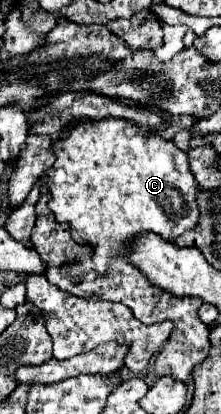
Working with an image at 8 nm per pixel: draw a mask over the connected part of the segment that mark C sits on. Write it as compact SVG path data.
M121 117L71 119L65 129L67 137L53 141L55 163L47 171L47 187L51 191L49 209L59 223L67 221L71 225L71 235L75 241L95 247L93 261L97 273L105 273L107 265L121 255L119 249L123 243L135 237L139 231L153 231L171 241L177 235L193 229L199 217L195 203L197 181L189 169L187 153L175 147L173 141L149 133L135 121Z

